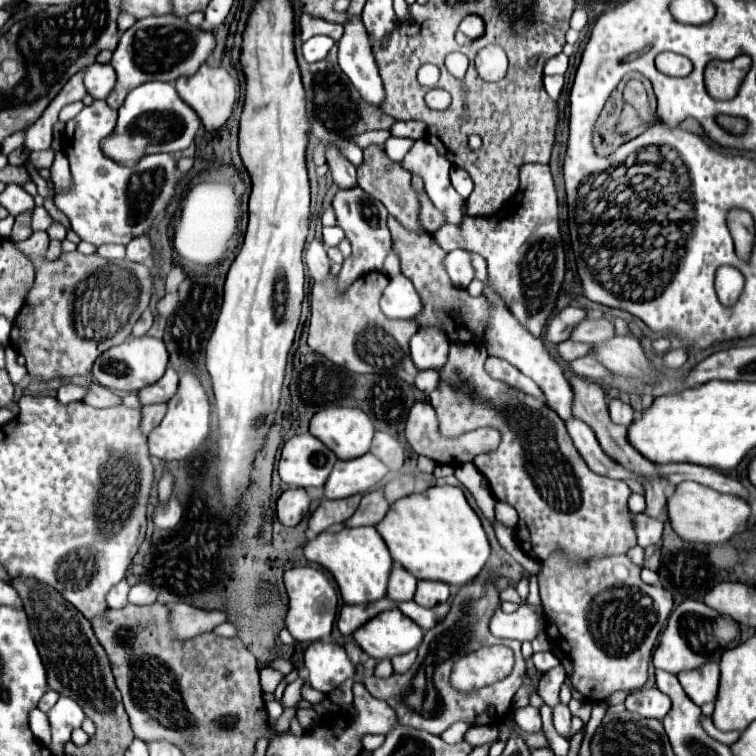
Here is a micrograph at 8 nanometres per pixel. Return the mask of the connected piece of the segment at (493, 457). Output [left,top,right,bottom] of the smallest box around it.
[429,342,637,560]

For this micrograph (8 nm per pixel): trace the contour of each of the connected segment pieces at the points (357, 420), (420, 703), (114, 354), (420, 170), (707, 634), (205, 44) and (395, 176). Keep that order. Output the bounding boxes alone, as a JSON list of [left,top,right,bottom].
[[309,406,373,460],[365,574,525,736],[93,336,167,392],[401,138,465,226],[653,600,739,674],[105,14,215,110],[357,144,425,232]]

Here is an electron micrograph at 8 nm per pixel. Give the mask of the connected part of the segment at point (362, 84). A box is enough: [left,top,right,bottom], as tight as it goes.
[339,18,385,106]

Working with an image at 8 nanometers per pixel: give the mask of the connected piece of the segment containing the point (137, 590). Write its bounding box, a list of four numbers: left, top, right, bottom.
[129,584,157,606]

